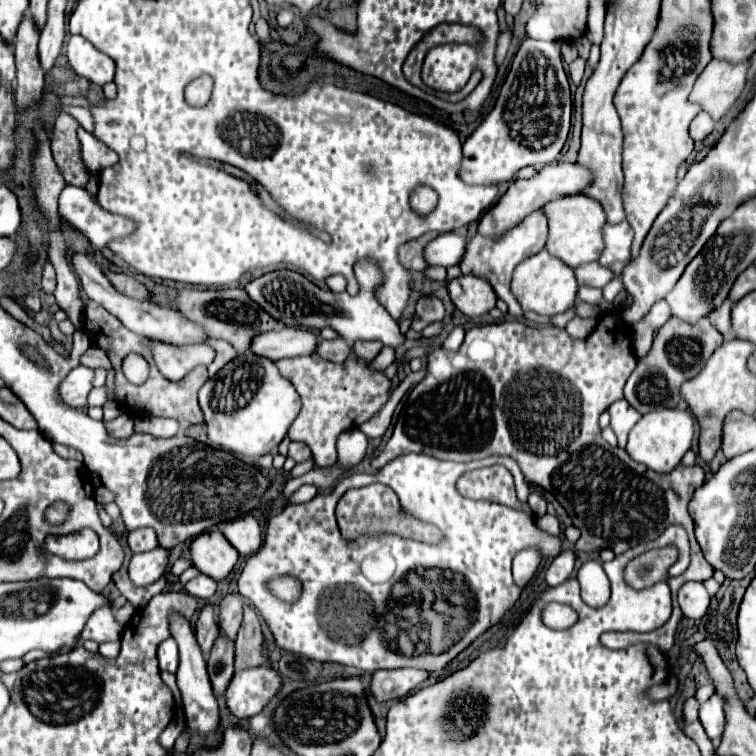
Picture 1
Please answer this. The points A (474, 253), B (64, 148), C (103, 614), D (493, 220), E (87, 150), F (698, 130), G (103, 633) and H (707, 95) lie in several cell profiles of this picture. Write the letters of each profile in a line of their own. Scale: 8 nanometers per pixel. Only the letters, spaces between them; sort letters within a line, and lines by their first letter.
A
B
C G
D
E
F
H

